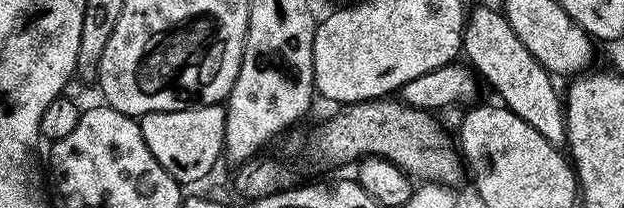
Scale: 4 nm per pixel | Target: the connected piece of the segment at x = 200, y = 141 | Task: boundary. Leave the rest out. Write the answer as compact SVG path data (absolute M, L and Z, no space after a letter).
M210 103L204 107L186 107L180 111L154 111L138 120L141 137L149 145L149 153L180 185L203 179L215 167L225 148L226 106Z

